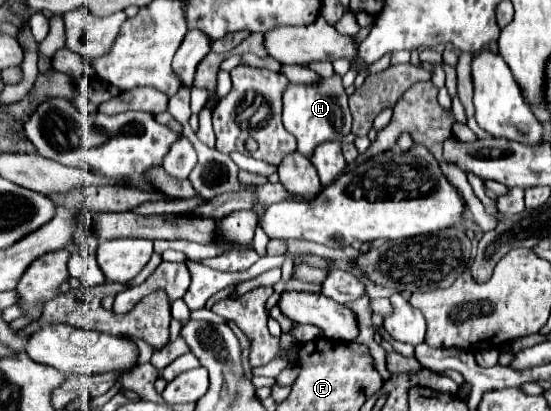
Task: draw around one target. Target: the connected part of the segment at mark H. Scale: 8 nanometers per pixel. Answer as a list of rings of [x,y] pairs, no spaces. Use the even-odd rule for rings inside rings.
[[[333,75],[331,79],[323,79],[321,85],[289,85],[283,93],[283,125],[295,135],[297,151],[307,159],[313,157],[313,151],[321,143],[337,141],[351,133],[351,113],[347,107],[347,95],[341,87],[341,77]]]

